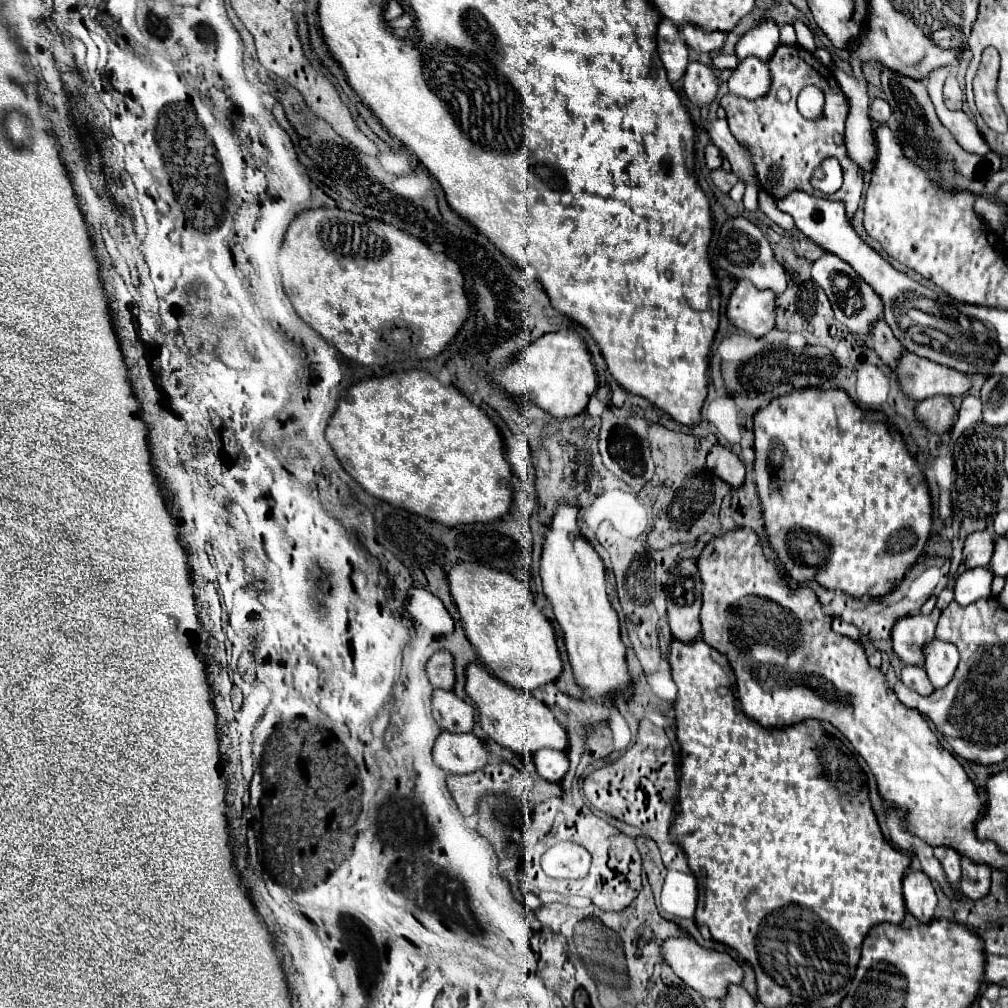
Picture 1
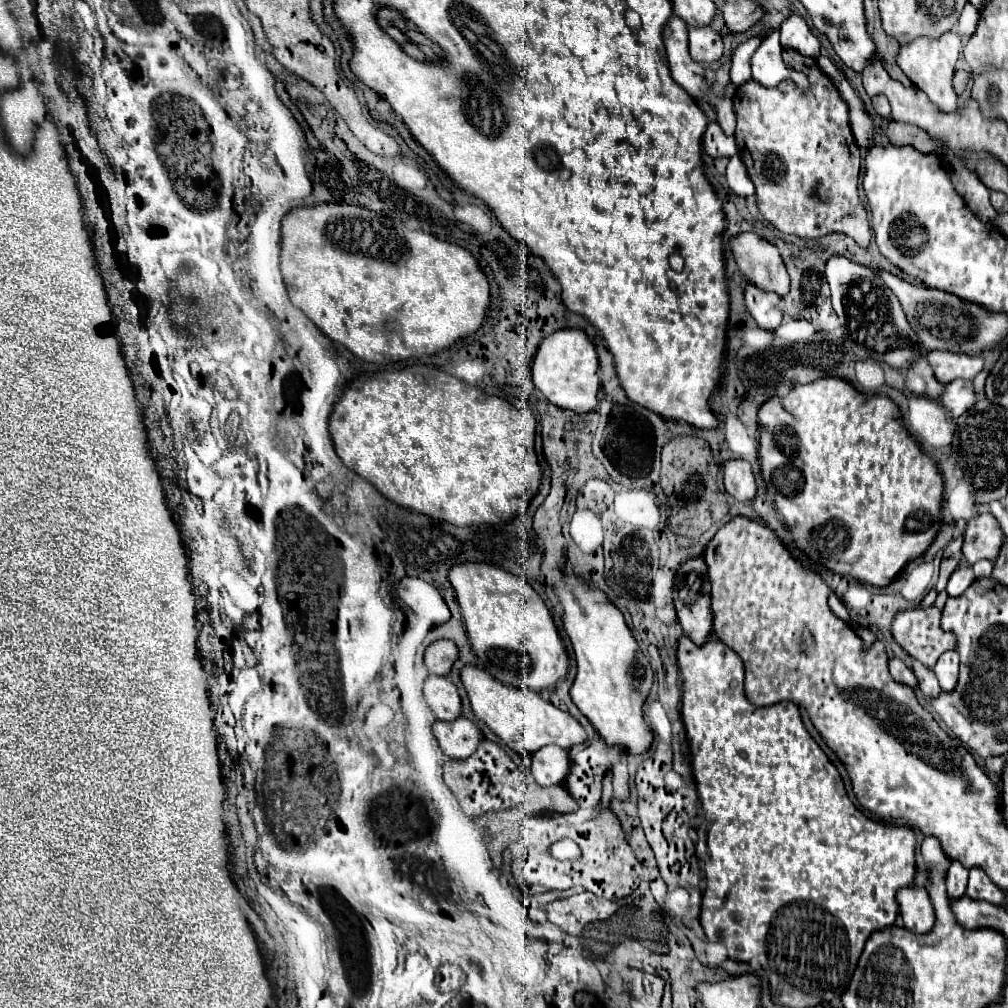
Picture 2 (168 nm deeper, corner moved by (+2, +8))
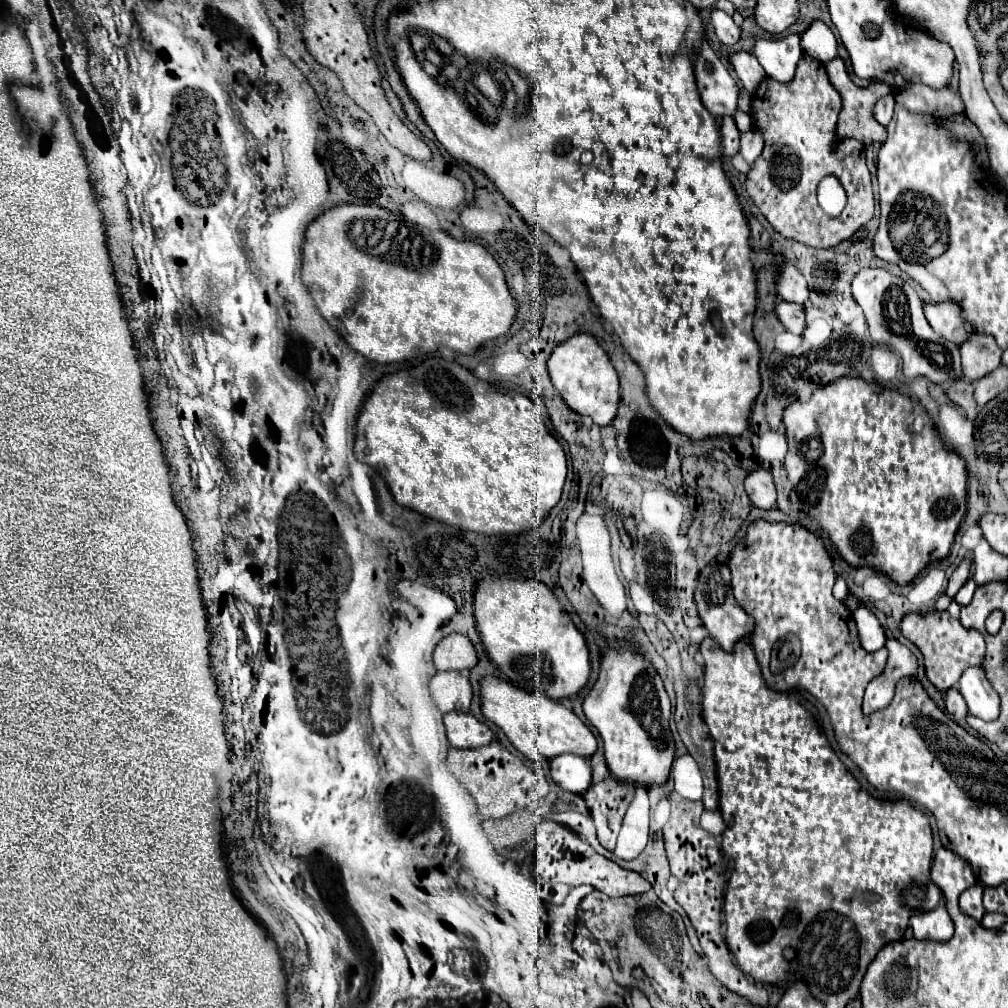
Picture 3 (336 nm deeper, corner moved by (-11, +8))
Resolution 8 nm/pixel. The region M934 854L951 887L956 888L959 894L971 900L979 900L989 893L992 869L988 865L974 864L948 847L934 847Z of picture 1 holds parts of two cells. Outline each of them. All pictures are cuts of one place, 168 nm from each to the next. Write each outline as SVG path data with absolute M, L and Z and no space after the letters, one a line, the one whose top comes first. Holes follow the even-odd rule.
M943 846L934 847L934 854L936 857L938 857L951 887L957 888L962 877L962 856L959 856L955 850Z
M962 858L962 877L956 888L959 894L971 900L985 898L991 888L991 871L988 865L974 864L969 859Z

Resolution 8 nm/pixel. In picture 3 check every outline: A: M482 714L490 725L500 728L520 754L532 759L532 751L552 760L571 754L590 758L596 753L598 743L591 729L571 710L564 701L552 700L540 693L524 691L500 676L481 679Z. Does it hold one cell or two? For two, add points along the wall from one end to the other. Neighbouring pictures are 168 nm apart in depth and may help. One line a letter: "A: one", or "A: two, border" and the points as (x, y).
A: one

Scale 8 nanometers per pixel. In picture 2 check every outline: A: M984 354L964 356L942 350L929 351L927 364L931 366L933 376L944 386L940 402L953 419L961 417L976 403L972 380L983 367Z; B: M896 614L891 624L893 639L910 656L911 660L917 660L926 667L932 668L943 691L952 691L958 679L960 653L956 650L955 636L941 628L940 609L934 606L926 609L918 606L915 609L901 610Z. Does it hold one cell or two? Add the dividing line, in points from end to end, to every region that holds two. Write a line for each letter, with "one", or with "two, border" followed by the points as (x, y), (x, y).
A: two, border (971, 381), (955, 378), (943, 385)
B: two, border (955, 650), (948, 649), (931, 667)

